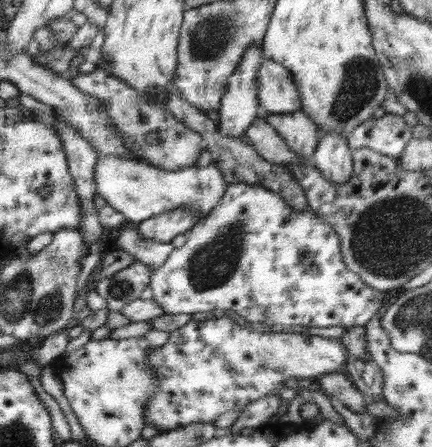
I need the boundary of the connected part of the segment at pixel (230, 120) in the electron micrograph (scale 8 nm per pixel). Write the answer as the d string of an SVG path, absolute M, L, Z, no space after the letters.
M262 43L258 45L250 45L246 47L244 51L244 57L242 61L238 63L236 69L232 76L228 78L228 86L224 96L220 100L220 108L218 108L218 117L217 128L222 135L226 137L238 138L238 135L245 135L246 130L250 127L252 122L255 122L255 119L259 117L258 106L260 106L260 101L258 98L258 87L256 74L258 74L258 68L260 64L264 62L264 51L262 51Z

